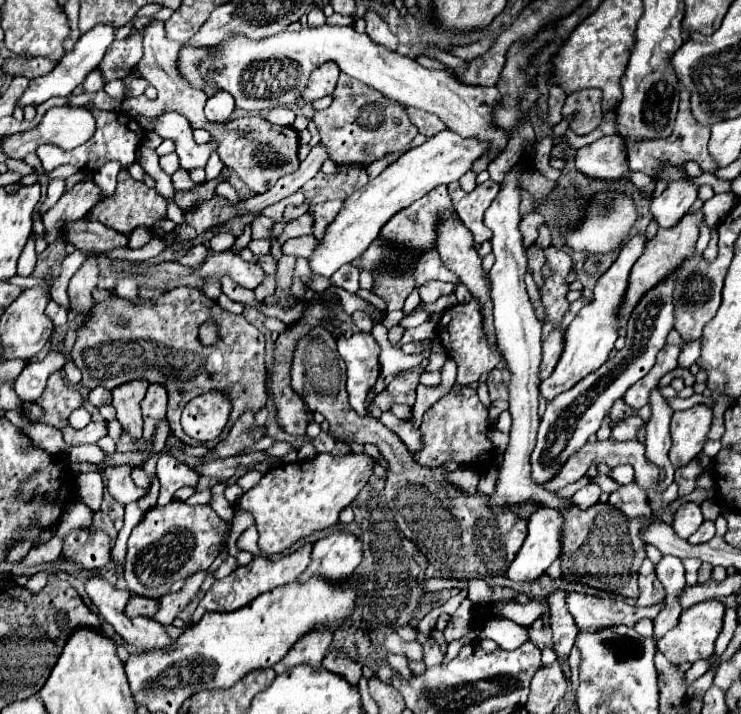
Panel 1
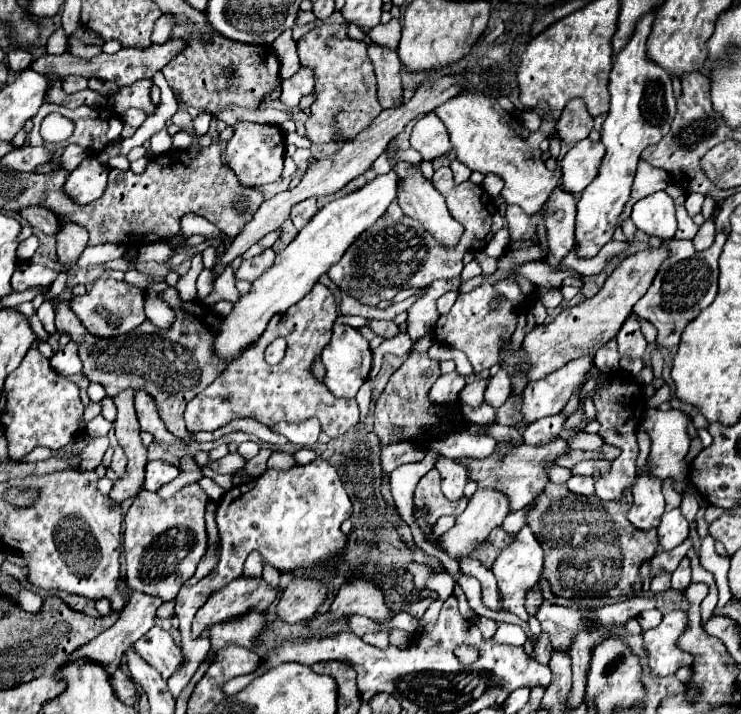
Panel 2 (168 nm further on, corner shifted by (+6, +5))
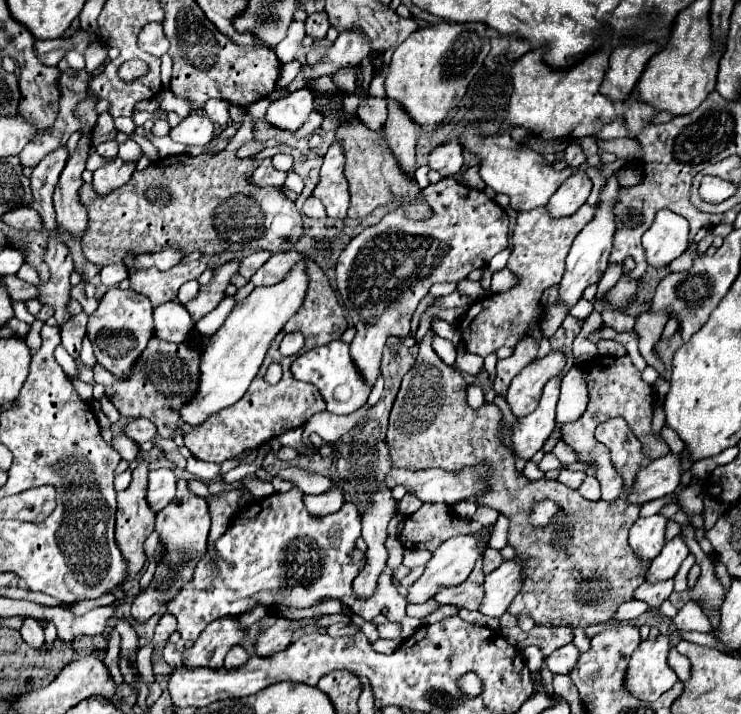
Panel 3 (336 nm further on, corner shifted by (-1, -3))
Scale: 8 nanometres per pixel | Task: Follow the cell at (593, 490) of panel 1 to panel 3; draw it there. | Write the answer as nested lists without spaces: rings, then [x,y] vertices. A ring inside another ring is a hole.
[[[591,475],[585,477],[585,481],[581,483],[581,487],[579,487],[577,491],[579,491],[585,499],[591,499],[591,501],[599,499],[599,483],[597,483],[595,477],[591,477]]]

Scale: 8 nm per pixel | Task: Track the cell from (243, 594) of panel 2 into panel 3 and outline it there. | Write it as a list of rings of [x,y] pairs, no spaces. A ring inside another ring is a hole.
[[[227,617],[223,621],[213,621],[201,633],[193,647],[183,651],[183,667],[197,669],[197,667],[223,667],[223,659],[231,645],[237,645],[243,639],[245,631],[239,629],[235,617]]]

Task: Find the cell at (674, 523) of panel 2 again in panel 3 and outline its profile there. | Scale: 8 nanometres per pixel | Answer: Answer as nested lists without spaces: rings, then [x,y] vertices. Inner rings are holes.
[[[677,535],[673,541],[665,543],[663,551],[651,561],[651,567],[645,575],[645,579],[651,583],[673,579],[687,555],[689,555],[689,549],[687,549],[685,541]]]

